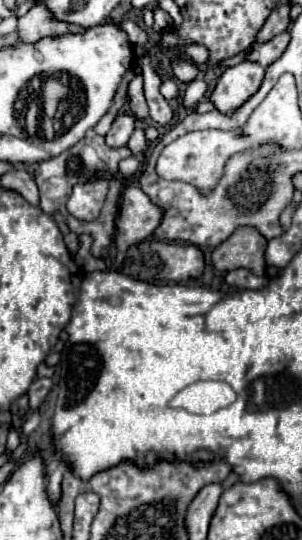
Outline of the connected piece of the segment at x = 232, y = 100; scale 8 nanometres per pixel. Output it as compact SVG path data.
M242 60L240 64L226 68L212 92L214 106L220 112L236 110L260 88L262 78L264 68L252 60Z

